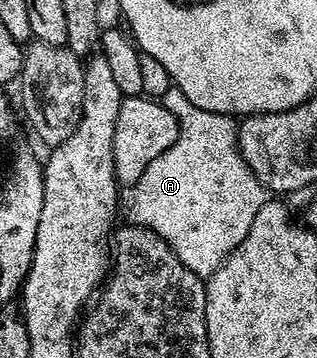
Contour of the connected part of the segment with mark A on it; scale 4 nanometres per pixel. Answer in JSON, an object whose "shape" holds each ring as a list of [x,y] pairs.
{"shape":[[[174,87],[165,93],[161,103],[177,119],[179,134],[173,147],[157,155],[157,159],[145,167],[141,179],[130,190],[130,220],[161,235],[183,266],[206,279],[217,271],[217,267],[221,267],[221,263],[225,263],[241,239],[249,235],[249,227],[253,227],[253,219],[257,219],[257,211],[261,211],[268,201],[269,193],[239,150],[239,126],[234,116],[205,111],[205,107],[189,103],[182,91]]]}

